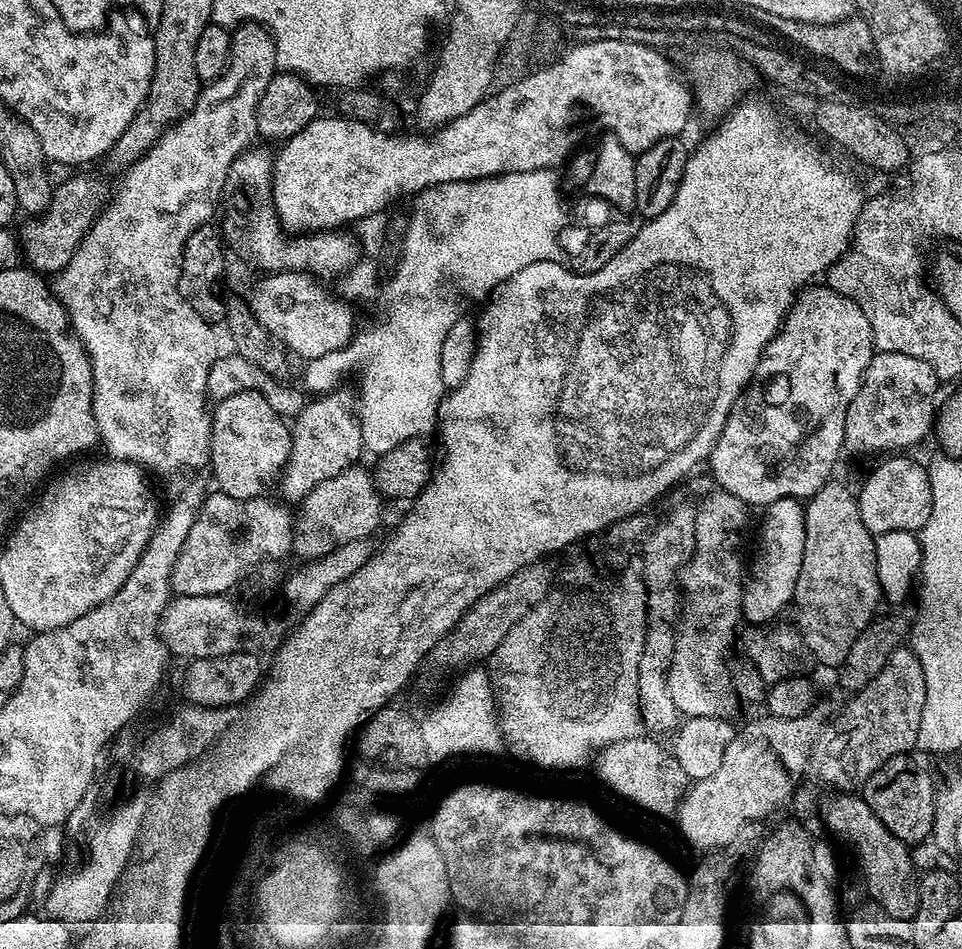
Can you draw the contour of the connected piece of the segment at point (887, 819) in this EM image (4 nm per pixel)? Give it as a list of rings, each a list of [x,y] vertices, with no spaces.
[[[911,755],[893,756],[862,786],[862,801],[891,836],[901,842],[927,841],[933,835],[938,788],[932,776]]]

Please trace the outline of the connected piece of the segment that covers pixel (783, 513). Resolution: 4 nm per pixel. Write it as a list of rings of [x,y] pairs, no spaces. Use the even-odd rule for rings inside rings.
[[[793,496],[776,499],[774,503],[767,505],[764,522],[758,532],[758,552],[761,560],[756,566],[751,567],[751,576],[745,581],[745,589],[741,600],[741,615],[747,623],[765,624],[773,621],[775,616],[787,603],[795,597],[798,582],[798,574],[801,573],[802,553],[805,550],[805,512],[804,504]]]

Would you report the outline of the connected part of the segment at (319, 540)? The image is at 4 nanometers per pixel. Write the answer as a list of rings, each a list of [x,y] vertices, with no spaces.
[[[351,466],[336,475],[313,483],[303,493],[304,501],[294,512],[294,548],[304,558],[322,556],[350,539],[360,528],[360,520],[372,520],[376,516],[376,500],[381,496],[373,481],[373,473],[368,468]]]

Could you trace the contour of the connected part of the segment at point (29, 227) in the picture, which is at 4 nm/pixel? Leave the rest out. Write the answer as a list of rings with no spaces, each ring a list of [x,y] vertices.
[[[72,176],[61,184],[59,181],[46,211],[35,218],[28,218],[28,221],[18,228],[20,250],[27,267],[41,274],[61,272],[98,214],[98,206],[95,205],[97,198],[97,194],[92,192],[92,180],[88,176]]]

